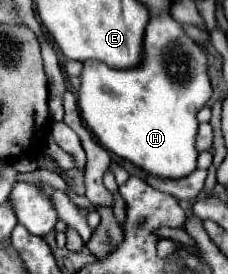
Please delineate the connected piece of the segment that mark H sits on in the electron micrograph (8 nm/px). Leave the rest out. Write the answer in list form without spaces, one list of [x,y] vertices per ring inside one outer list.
[[[152,17],[148,23],[148,31],[144,35],[144,61],[136,69],[110,69],[104,63],[90,61],[96,65],[84,63],[82,71],[82,85],[78,93],[78,105],[82,117],[90,131],[96,135],[102,147],[118,155],[120,159],[128,159],[144,173],[162,179],[162,181],[176,181],[188,177],[196,169],[196,135],[198,135],[198,121],[196,113],[206,105],[212,95],[210,79],[206,73],[206,55],[202,47],[198,47],[182,27],[170,17]]]

